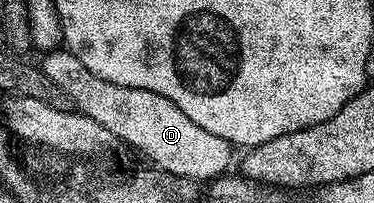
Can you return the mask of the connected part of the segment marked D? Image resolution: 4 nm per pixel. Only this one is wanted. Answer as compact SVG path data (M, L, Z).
M65 50L47 51L40 61L40 67L68 98L72 98L75 109L88 118L100 122L116 138L120 138L127 149L135 148L142 156L147 156L149 163L164 172L180 174L195 182L209 182L225 173L230 164L232 146L216 134L208 134L204 126L196 126L180 106L168 102L152 90L136 90L132 86L116 86L92 74L80 58Z

